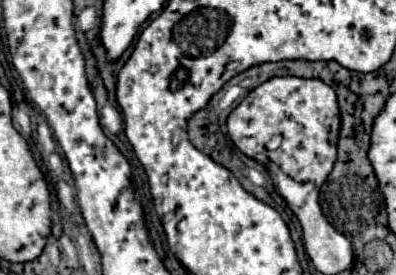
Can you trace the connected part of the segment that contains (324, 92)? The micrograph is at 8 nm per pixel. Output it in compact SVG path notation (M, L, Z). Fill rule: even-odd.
M272 77L266 83L252 89L244 101L228 115L226 127L234 145L248 157L256 153L268 155L290 177L304 177L302 181L316 181L316 175L328 175L328 165L336 161L336 127L338 127L338 101L330 85L320 79L302 77ZM322 131L326 139L326 151L314 151L314 135ZM272 135L282 135L278 151L268 153L266 143Z

